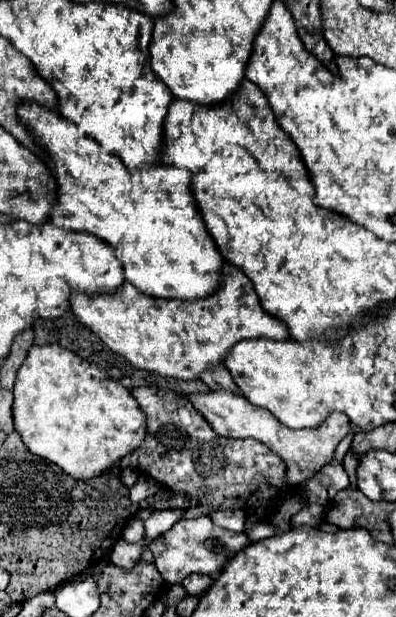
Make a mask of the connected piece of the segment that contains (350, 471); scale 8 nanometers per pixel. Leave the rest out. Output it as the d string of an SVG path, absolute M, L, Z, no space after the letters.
M350 448L346 455L343 458L343 466L346 470L349 480L350 480L350 488L357 489L356 482L356 468L358 465L358 460L353 454L352 449Z

